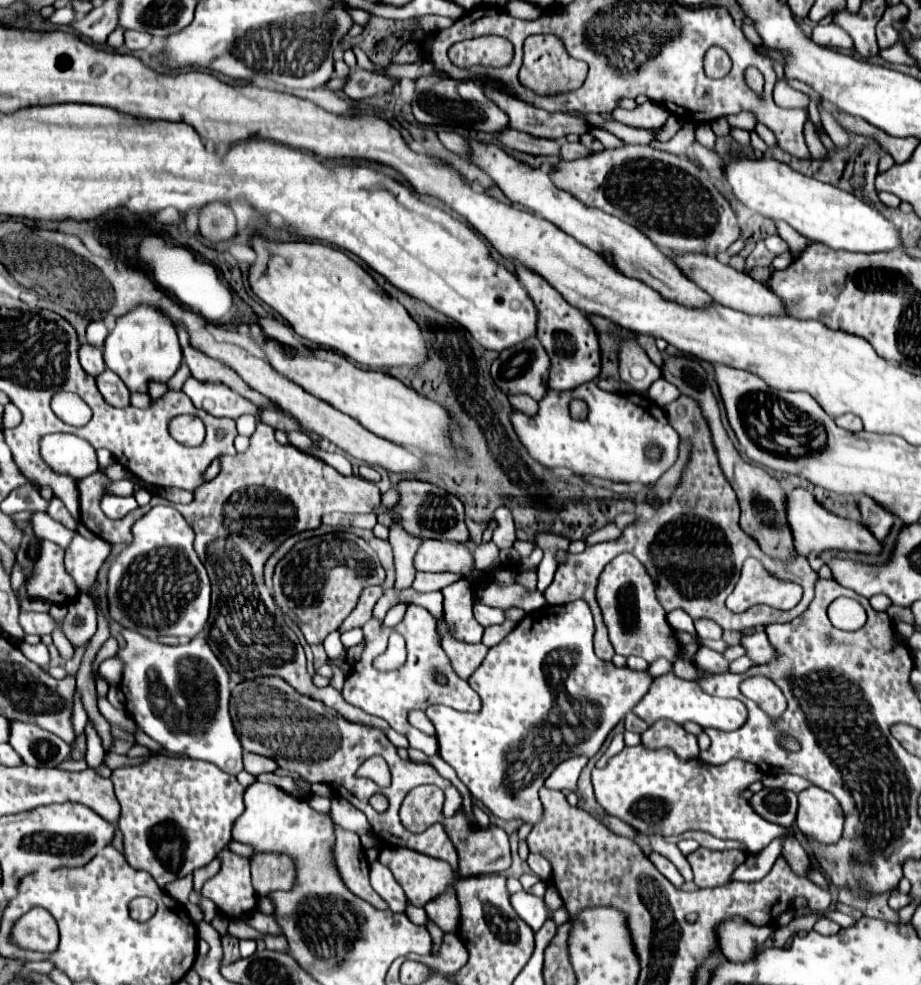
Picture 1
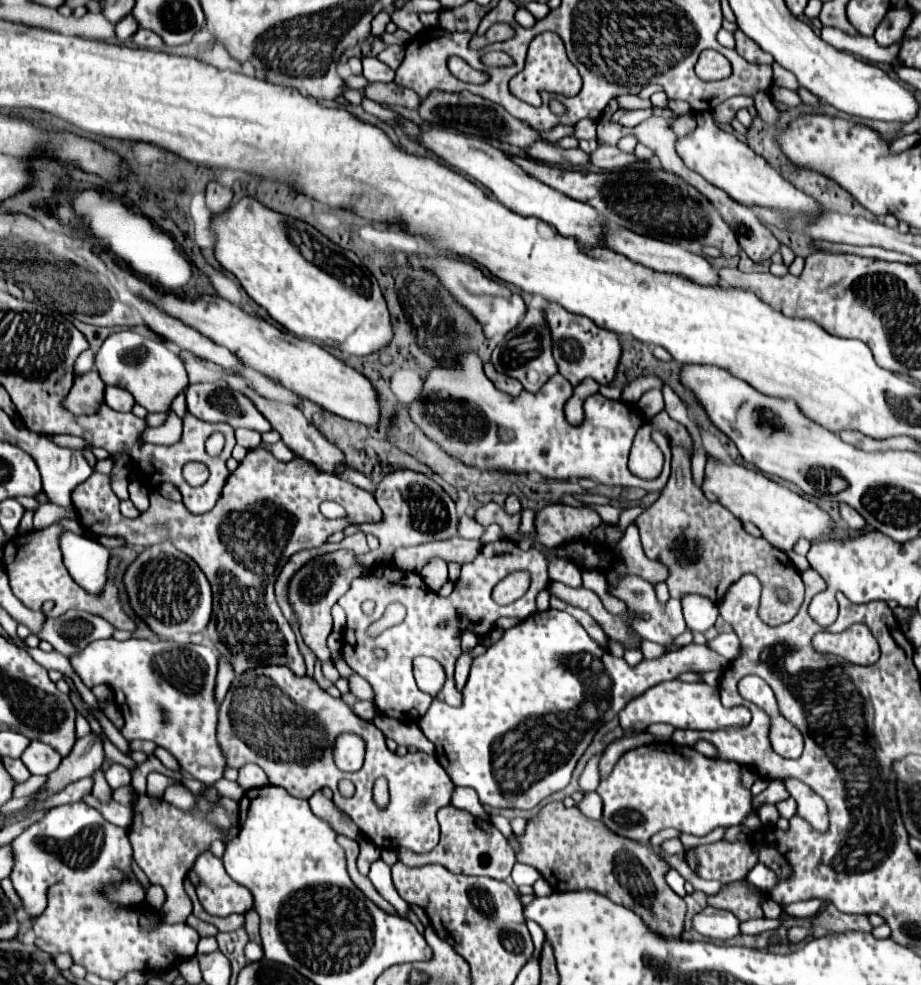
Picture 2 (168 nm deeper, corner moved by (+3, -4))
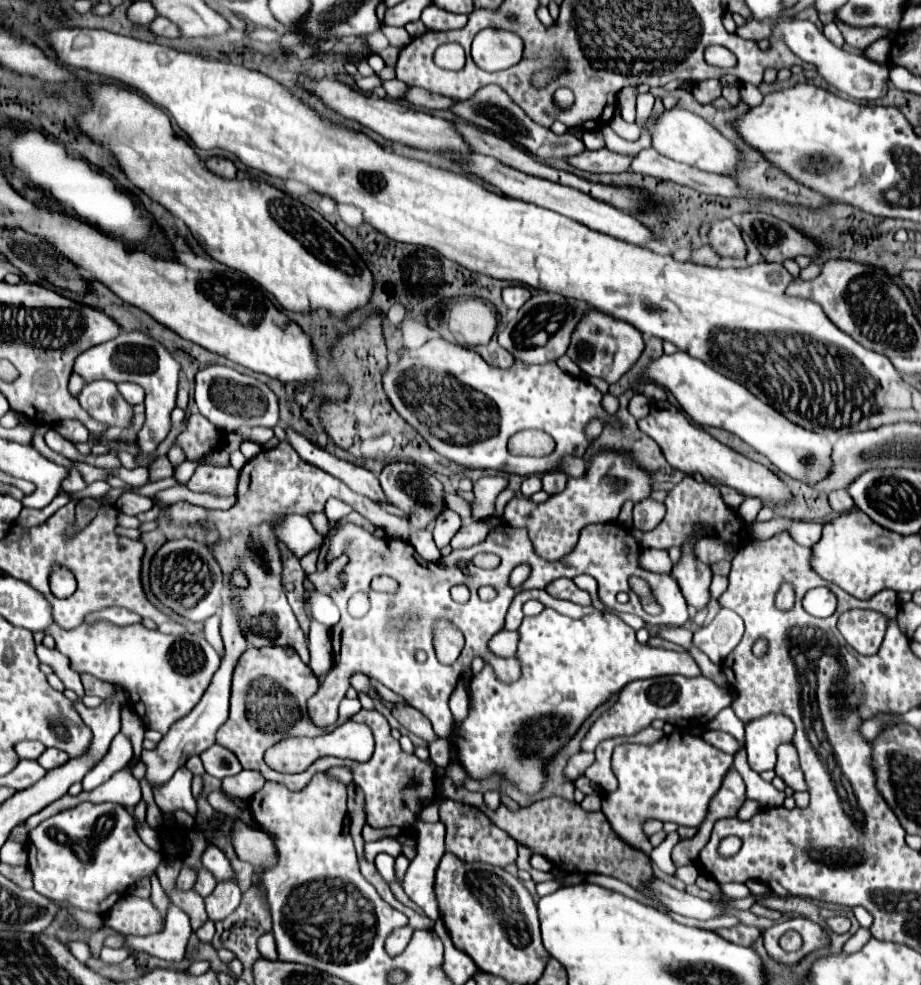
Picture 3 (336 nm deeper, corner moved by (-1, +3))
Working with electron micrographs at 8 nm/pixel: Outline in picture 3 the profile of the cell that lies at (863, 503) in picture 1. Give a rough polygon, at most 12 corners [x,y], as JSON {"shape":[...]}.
{"shape":[[846,490],[830,492],[828,502],[834,512],[850,512],[854,500]]}

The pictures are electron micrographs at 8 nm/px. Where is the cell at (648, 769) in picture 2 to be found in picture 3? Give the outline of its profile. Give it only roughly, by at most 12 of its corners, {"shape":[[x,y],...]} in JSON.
{"shape":[[688,732],[618,744],[602,812],[650,854],[648,818],[698,828],[732,762]]}

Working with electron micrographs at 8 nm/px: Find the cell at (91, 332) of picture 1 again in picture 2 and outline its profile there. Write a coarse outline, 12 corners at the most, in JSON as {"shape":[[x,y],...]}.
{"shape":[[94,349],[76,359],[76,375],[94,367]]}

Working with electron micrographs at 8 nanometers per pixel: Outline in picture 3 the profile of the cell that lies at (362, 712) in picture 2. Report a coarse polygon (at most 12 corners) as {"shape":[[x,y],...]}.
{"shape":[[344,698],[340,702],[340,716],[352,718],[360,712],[360,702]]}

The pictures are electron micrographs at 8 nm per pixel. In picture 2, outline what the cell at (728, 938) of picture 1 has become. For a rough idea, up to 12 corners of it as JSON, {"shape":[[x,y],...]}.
{"shape":[[702,909],[692,923],[712,941],[742,935],[740,919],[730,911]]}

